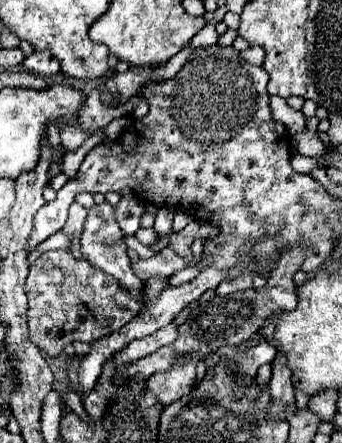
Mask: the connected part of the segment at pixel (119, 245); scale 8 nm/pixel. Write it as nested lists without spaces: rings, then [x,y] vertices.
[[[95,204],[89,210],[89,216],[85,220],[85,228],[81,234],[81,252],[87,256],[87,260],[101,268],[105,274],[111,274],[127,292],[133,294],[133,298],[141,298],[143,280],[133,272],[131,260],[127,256],[127,244],[123,240],[123,232],[119,230],[115,218],[113,218],[113,206],[111,204]]]

